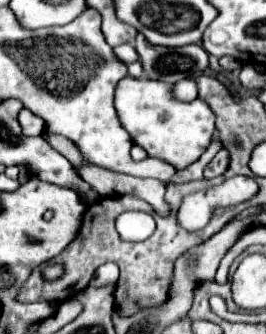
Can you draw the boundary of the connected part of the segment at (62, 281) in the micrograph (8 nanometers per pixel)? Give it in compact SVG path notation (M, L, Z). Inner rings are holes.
M200 179L200 181L192 181L192 183L182 183L182 185L170 185L166 189L166 197L164 201L170 205L170 215L162 217L158 215L152 205L148 205L146 201L134 197L134 195L122 195L122 197L112 197L112 199L98 199L96 203L92 203L86 213L84 213L84 223L78 231L78 235L74 237L74 241L70 243L70 247L66 247L66 251L62 251L62 255L57 255L53 259L53 263L60 263L64 267L64 273L60 279L56 281L48 281L41 275L42 269L50 262L42 264L32 271L26 285L21 287L18 294L18 301L22 303L33 303L37 301L54 301L54 303L62 303L66 299L72 299L74 295L78 295L80 291L86 289L90 277L94 275L94 271L104 265L106 261L114 261L120 267L120 279L118 279L118 287L114 293L114 305L122 315L132 315L134 311L138 311L138 307L154 307L158 303L166 301L168 295L168 287L170 287L170 279L172 279L172 267L174 261L178 259L178 255L182 255L184 251L188 251L190 247L206 241L210 235L216 233L216 229L222 229L228 221L230 221L230 209L222 209L216 219L210 221L210 225L202 231L194 231L188 233L186 229L178 227L176 221L176 211L180 207L180 201L184 195L198 191L202 187L212 185L212 181L208 179ZM130 209L140 209L150 213L158 227L156 233L142 241L142 243L126 243L118 237L116 229L114 229L114 219Z

